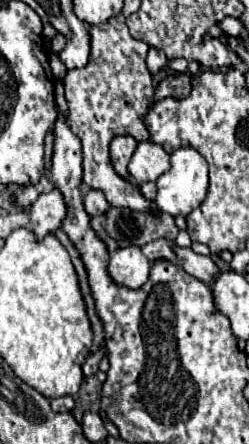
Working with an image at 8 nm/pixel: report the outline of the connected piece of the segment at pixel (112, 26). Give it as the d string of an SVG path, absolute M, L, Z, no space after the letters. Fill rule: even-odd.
M122 16L108 18L102 24L88 26L92 38L90 62L82 70L70 70L64 78L66 102L68 102L68 124L72 132L82 140L82 182L88 188L104 192L106 200L114 208L150 210L150 202L138 192L136 184L120 178L108 156L110 142L116 136L132 136L136 142L148 140L148 130L142 124L142 116L152 104L154 84L146 68L148 44L130 36Z

